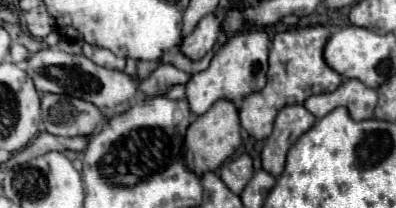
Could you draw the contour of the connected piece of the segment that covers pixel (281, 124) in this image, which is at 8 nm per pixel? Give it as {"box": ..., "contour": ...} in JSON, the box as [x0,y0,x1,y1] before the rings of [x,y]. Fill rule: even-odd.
{"box":[262,105,316,177],"contour":[[[304,105],[282,107],[276,115],[274,131],[262,149],[262,167],[278,177],[284,171],[288,147],[296,141],[298,135],[308,131],[314,121],[316,117]]]}

